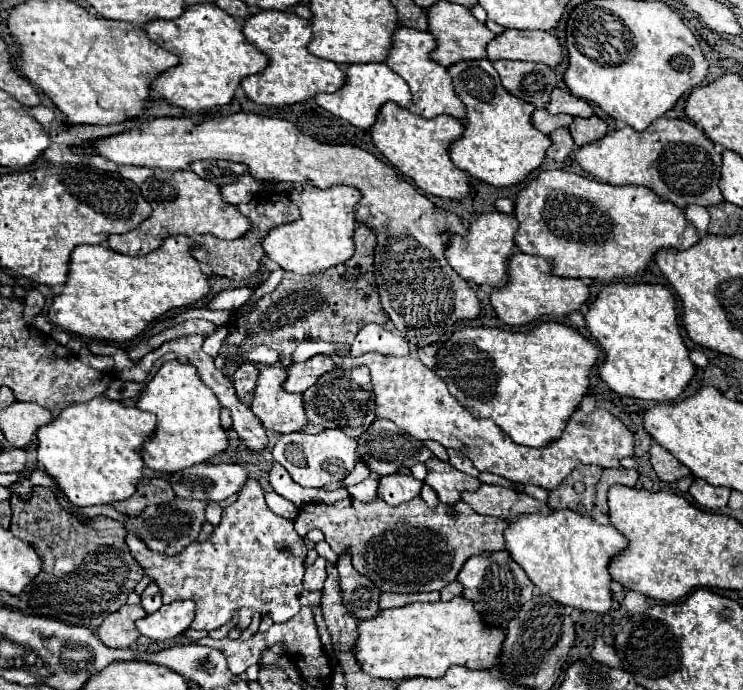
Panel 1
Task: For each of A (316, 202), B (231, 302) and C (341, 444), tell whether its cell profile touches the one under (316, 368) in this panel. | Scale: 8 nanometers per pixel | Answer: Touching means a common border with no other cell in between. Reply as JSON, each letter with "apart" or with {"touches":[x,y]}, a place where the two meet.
{"A":"apart","B":"apart","C":"apart"}

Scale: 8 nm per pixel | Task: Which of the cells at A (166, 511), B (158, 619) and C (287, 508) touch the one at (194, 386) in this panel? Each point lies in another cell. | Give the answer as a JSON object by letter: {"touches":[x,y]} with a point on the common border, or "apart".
{"A":"apart","B":"apart","C":"apart"}

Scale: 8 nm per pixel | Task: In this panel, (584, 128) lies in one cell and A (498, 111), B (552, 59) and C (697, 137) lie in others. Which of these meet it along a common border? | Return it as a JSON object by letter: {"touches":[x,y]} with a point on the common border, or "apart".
{"A":"apart","B":"apart","C":{"touches":[593,141]}}

